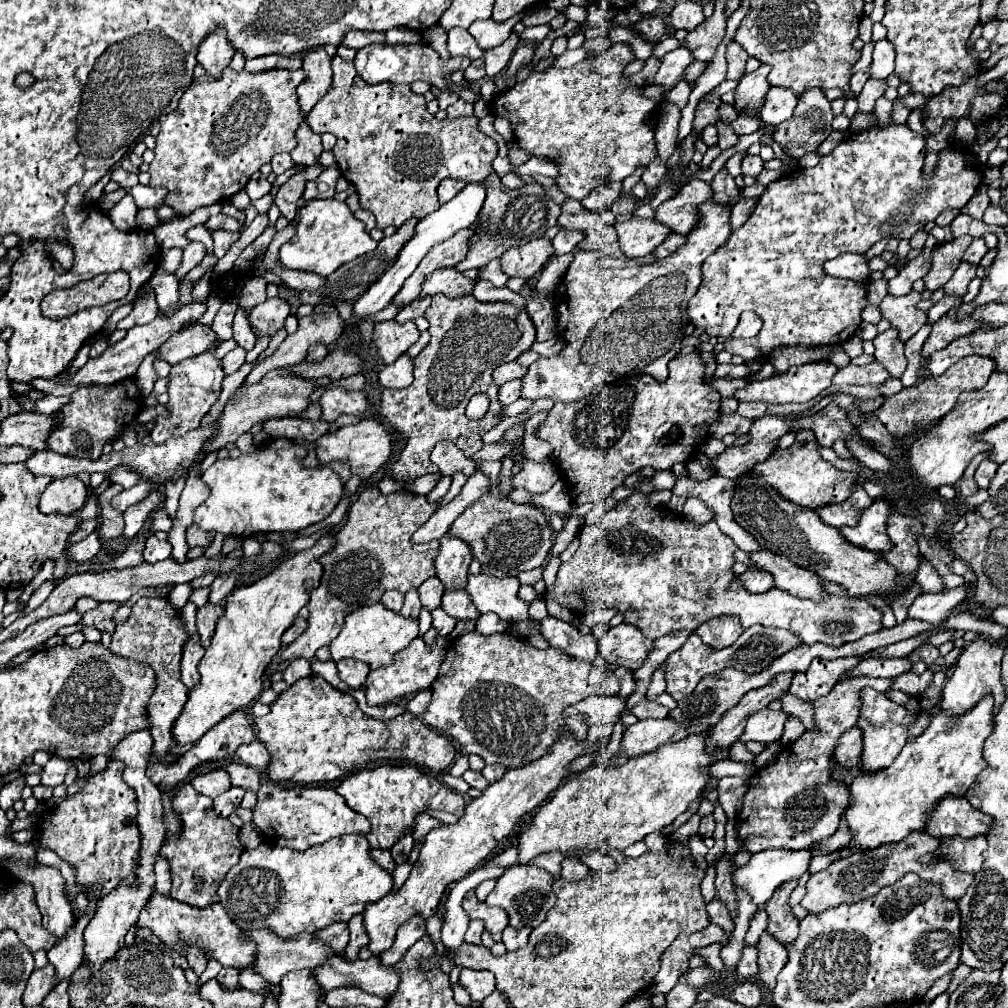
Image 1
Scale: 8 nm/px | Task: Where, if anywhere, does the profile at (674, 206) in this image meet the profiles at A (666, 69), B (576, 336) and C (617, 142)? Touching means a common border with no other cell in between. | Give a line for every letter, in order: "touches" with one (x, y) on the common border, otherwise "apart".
A: apart
B: touches (697, 215)
C: apart

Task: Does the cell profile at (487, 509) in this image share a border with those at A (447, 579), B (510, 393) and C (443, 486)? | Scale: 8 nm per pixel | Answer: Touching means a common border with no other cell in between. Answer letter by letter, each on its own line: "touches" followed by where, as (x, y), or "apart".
A: touches (463, 541)
B: apart
C: apart

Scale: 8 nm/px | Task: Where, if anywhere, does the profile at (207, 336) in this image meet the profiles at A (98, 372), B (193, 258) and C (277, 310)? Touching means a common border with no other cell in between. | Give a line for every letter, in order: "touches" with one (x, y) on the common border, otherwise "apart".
A: touches (175, 333)
B: apart
C: apart

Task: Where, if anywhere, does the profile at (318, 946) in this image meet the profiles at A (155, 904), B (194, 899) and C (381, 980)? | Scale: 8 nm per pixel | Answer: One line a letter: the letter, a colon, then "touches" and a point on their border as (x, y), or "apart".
A: touches (254, 944)
B: apart
C: touches (323, 961)

